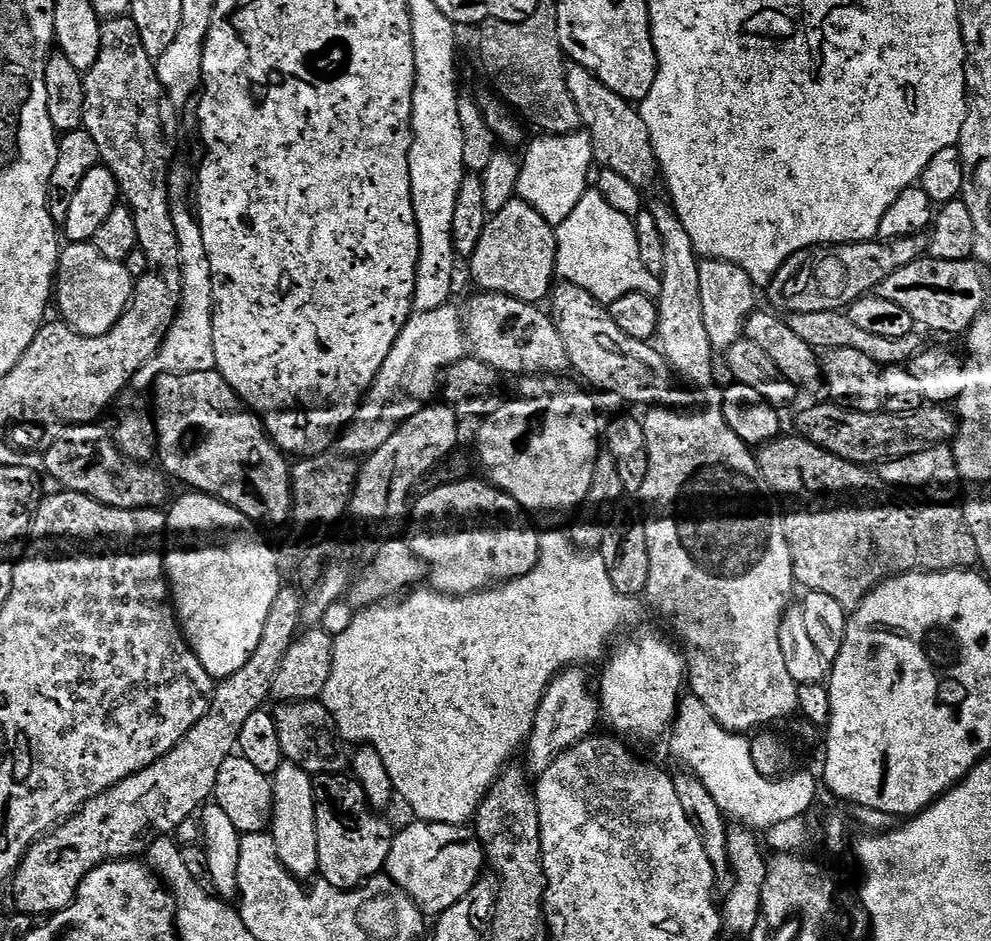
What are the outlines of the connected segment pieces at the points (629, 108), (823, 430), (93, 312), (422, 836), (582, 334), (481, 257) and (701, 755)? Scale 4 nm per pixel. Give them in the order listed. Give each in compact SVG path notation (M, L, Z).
M581 64L567 65L566 86L578 114L583 131L588 132L593 142L593 158L597 165L609 168L616 176L621 176L632 188L652 188L658 184L661 175L656 151L650 138L646 122L642 122L639 111L629 101L622 99L610 86L606 86L590 70Z
M835 402L827 403L816 404L797 418L799 435L822 450L861 466L879 466L886 460L918 454L935 444L948 444L958 427L957 417L944 406L925 406L913 412L859 412Z
M91 242L69 243L61 251L58 283L54 288L54 304L60 307L63 323L83 336L106 334L122 318L132 296L134 276L124 269L119 260L102 258Z
M426 820L411 822L404 829L397 831L392 837L392 849L386 865L386 875L395 882L409 897L423 909L425 913L439 914L450 910L454 902L467 900L473 894L472 887L480 876L480 871L486 868L484 847L476 839L476 833L471 827L458 824L430 824Z
M557 283L550 296L551 304L550 312L558 326L558 334L562 334L562 342L566 342L571 371L576 371L575 375L585 385L593 384L588 386L601 388L628 404L648 404L644 406L663 406L673 410L684 410L691 405L688 404L692 400L687 392L689 389L676 388L672 367L659 347L647 340L630 338L630 334L624 333L618 322L614 322L611 311L582 290L582 286Z
M517 198L506 202L502 210L491 213L486 230L482 230L482 238L470 257L470 264L477 289L500 292L527 304L539 305L549 299L557 279L555 227L524 200Z
M691 694L685 695L677 708L676 717L670 729L670 748L673 754L686 766L694 776L698 777L706 786L710 795L713 796L729 819L736 819L743 827L761 832L769 828L764 836L765 847L776 854L794 854L802 849L807 840L808 832L804 823L797 818L806 813L816 800L818 786L817 775L810 772L793 771L784 777L770 779L762 776L752 761L750 740L742 734L726 731L720 723L714 719L702 701Z

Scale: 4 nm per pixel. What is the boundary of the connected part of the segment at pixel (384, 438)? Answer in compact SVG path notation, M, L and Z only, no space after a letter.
M449 302L438 306L438 310L426 310L408 317L390 354L386 354L386 362L382 362L382 370L378 370L374 382L368 387L355 418L338 437L338 448L343 455L368 457L390 439L394 430L414 418L418 410L433 403L435 396L432 395L435 392L437 395L444 371L461 360L470 348L461 309L456 309L454 305Z

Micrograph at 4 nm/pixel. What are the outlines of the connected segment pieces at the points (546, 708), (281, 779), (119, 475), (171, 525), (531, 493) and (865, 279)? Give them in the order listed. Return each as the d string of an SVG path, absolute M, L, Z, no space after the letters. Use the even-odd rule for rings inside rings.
M576 666L566 668L550 682L534 718L532 733L528 735L526 768L529 773L544 772L562 753L597 731L596 723L599 725L602 720L600 701L593 689L592 692L588 689L587 674L580 671L584 670Z
M285 762L280 765L275 776L271 777L273 812L270 833L277 846L278 858L281 859L286 871L301 882L308 882L320 871L316 829L316 786L313 777L308 777L307 770L300 767L304 766L296 762Z
M99 423L74 424L63 429L64 432L52 445L48 452L43 453L43 471L49 472L60 483L61 489L69 492L80 492L97 500L99 504L105 504L111 508L159 508L163 509L169 503L168 484L170 480L159 467L148 462L131 460L129 456L121 454L116 447L116 441L104 428L99 428Z
M188 490L185 493L177 500L175 497L166 512L164 575L168 578L172 607L176 609L176 619L184 631L185 640L198 662L202 662L202 670L206 670L213 681L219 682L230 674L238 674L238 670L250 662L250 654L258 650L270 606L274 598L278 598L282 587L280 560L275 550L256 533L259 532L257 525L247 520L233 504L222 502L204 492Z
M524 378L519 381L520 396L516 396L513 400L505 399L500 407L483 421L484 424L476 432L476 456L480 459L480 464L484 467L483 475L487 477L491 483L495 484L504 492L509 492L512 497L519 502L520 507L525 513L532 512L568 512L571 508L582 505L588 499L588 491L590 490L590 482L594 478L594 462L602 451L602 420L596 417L596 404L592 401L593 393L585 390L575 379L564 380L568 378L560 378L553 382L548 378Z
M921 234L897 240L877 238L864 240L861 244L821 244L802 248L788 256L777 272L771 273L768 300L773 305L769 305L784 314L847 310L858 298L875 293L894 270L902 270L902 266L910 266L910 262L921 259L928 251L928 241L929 237Z

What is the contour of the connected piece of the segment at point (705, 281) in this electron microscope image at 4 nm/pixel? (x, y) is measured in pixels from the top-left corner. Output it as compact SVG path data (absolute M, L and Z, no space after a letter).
M701 259L698 266L698 294L702 298L702 322L706 322L706 334L710 334L712 351L727 354L734 342L745 339L744 327L752 313L757 311L756 284L753 273L735 259Z

